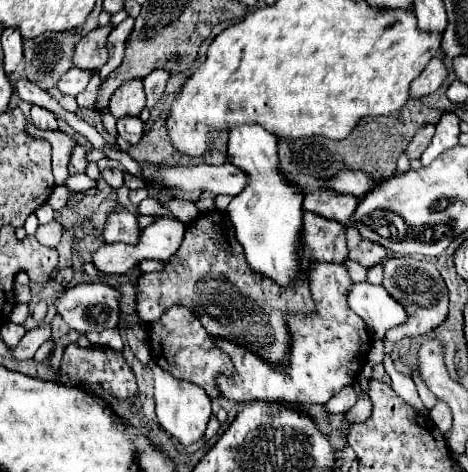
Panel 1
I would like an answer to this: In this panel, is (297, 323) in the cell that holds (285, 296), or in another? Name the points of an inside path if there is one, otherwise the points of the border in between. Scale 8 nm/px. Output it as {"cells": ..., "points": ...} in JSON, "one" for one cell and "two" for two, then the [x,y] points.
{"cells":"two","points":[[288,349],[291,335],[288,333],[286,323],[284,323],[284,317],[289,312],[305,314],[314,312],[314,300],[310,293],[308,280]]}

